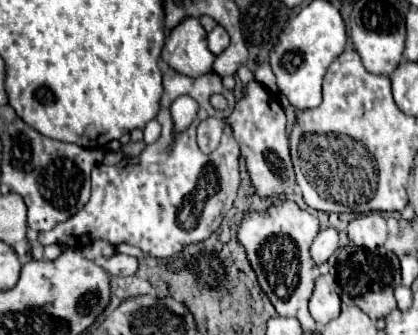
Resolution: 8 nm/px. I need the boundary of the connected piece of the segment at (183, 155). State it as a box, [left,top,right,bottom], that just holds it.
[40,69,240,257]

